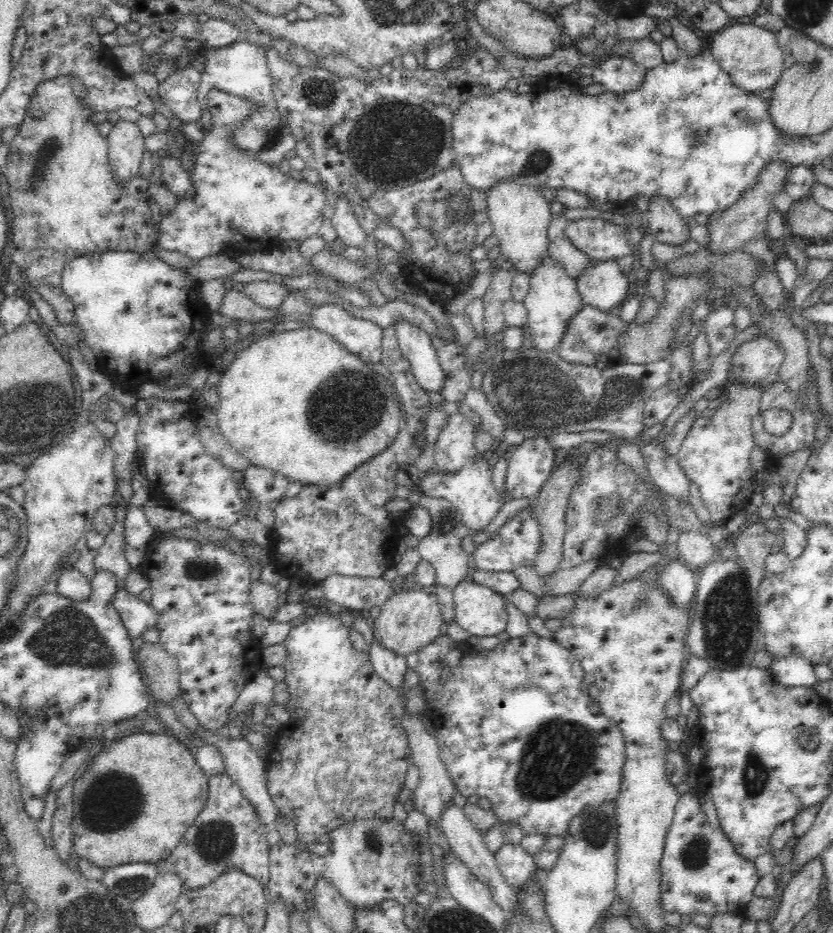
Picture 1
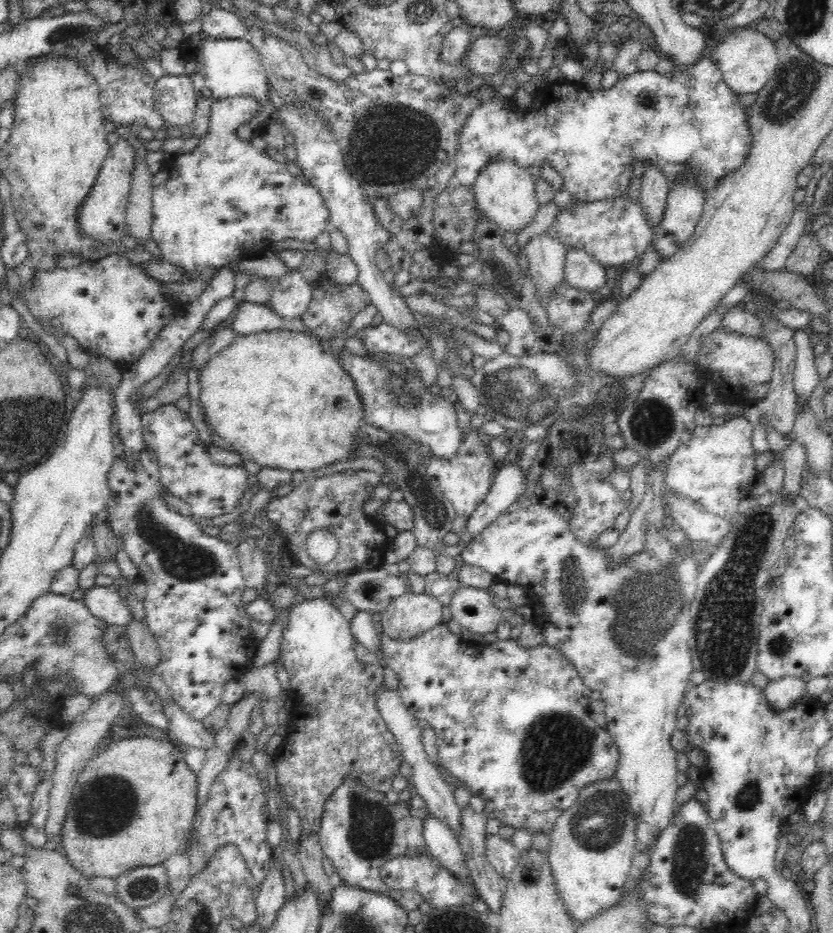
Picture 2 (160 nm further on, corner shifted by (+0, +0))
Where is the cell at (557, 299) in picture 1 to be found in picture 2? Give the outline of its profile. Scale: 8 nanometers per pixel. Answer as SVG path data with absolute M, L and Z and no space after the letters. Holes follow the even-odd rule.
M542 234L540 238L531 237L522 252L527 256L529 262L529 274L536 285L537 292L542 299L550 298L552 290L564 279L564 256L567 247L548 234Z

